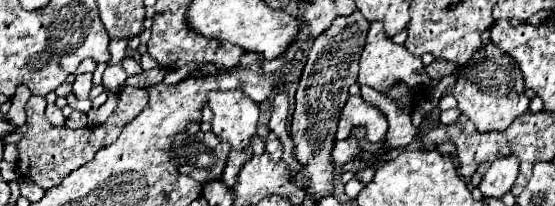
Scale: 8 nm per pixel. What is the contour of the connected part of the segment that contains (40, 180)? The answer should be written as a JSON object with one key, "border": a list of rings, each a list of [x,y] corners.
{"border":[[[110,117],[102,125],[94,127],[82,127],[82,129],[70,129],[66,125],[62,127],[46,127],[36,139],[20,139],[16,143],[18,149],[18,171],[24,179],[34,181],[42,189],[50,189],[60,185],[60,181],[70,175],[74,169],[88,163],[98,149],[114,143],[120,135],[120,131],[130,123],[132,119],[120,119]]]}

